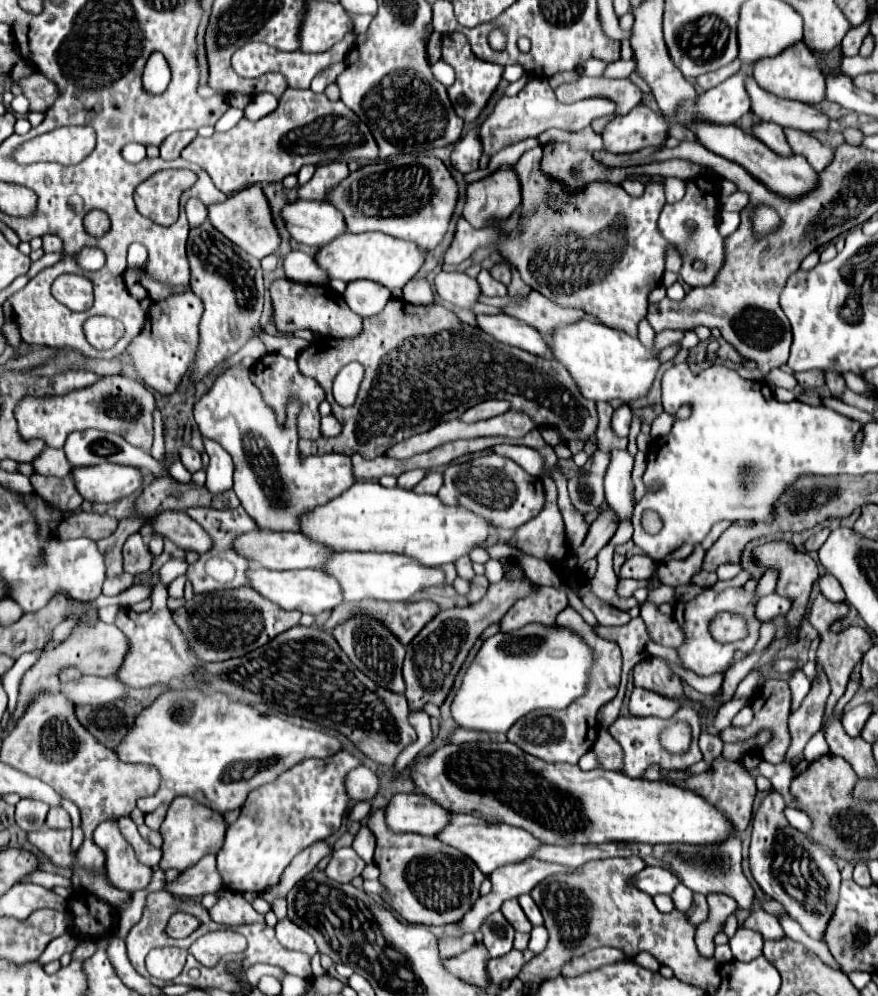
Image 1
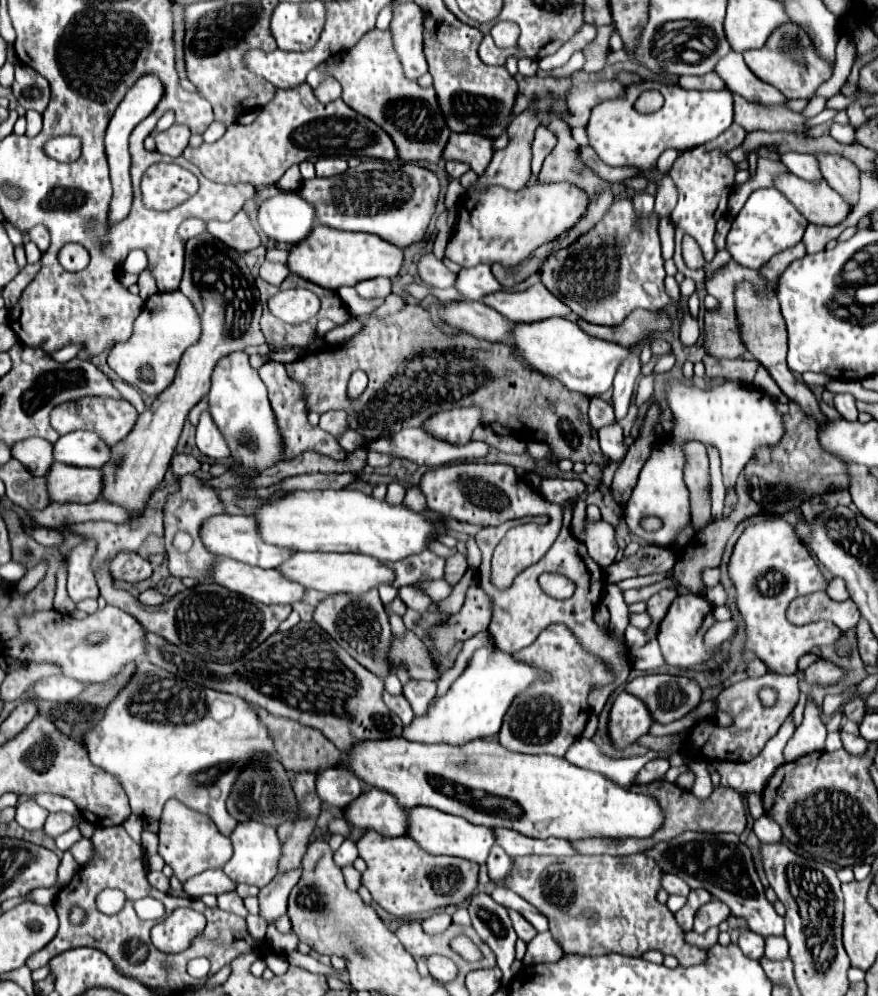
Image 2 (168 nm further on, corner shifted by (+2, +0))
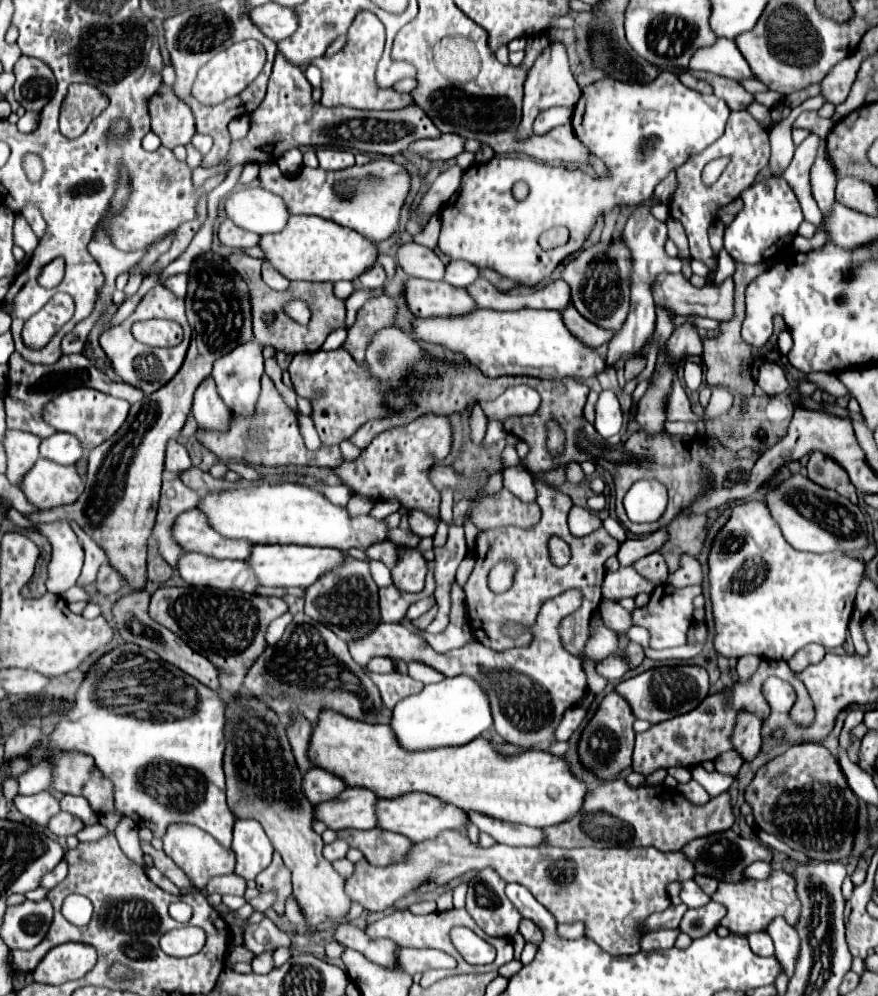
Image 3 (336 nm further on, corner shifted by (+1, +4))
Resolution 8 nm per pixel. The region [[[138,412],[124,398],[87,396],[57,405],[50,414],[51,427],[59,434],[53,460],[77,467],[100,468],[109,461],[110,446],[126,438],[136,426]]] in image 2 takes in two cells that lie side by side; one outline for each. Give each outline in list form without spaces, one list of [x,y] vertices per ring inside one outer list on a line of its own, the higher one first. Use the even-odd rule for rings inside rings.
[[[87,396],[75,401],[67,401],[62,405],[57,405],[50,414],[51,427],[63,436],[77,430],[90,431],[98,435],[108,446],[126,438],[136,426],[138,412],[129,401],[124,398]]]
[[[90,431],[67,433],[53,444],[53,460],[71,466],[100,468],[110,456],[110,446]]]

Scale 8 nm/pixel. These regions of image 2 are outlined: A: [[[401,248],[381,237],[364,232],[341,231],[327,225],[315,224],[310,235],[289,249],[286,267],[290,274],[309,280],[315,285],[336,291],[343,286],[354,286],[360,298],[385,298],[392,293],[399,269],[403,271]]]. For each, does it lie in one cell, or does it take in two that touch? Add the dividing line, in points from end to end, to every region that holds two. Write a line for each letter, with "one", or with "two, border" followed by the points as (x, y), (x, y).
A: two, border (393, 281), (388, 277), (375, 276), (361, 280), (354, 286)

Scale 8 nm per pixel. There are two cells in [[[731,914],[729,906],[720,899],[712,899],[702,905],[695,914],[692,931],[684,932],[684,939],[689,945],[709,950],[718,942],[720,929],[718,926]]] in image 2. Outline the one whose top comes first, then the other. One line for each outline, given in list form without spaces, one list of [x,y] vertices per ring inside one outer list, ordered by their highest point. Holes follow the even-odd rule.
[[[714,898],[697,910],[692,930],[696,934],[705,933],[707,929],[719,926],[730,914],[731,910],[729,910],[729,906],[720,901],[720,899]]]
[[[713,926],[702,934],[696,934],[693,930],[684,932],[684,939],[689,945],[709,950],[710,947],[714,947],[717,944],[718,935],[720,935],[720,929],[718,926]]]

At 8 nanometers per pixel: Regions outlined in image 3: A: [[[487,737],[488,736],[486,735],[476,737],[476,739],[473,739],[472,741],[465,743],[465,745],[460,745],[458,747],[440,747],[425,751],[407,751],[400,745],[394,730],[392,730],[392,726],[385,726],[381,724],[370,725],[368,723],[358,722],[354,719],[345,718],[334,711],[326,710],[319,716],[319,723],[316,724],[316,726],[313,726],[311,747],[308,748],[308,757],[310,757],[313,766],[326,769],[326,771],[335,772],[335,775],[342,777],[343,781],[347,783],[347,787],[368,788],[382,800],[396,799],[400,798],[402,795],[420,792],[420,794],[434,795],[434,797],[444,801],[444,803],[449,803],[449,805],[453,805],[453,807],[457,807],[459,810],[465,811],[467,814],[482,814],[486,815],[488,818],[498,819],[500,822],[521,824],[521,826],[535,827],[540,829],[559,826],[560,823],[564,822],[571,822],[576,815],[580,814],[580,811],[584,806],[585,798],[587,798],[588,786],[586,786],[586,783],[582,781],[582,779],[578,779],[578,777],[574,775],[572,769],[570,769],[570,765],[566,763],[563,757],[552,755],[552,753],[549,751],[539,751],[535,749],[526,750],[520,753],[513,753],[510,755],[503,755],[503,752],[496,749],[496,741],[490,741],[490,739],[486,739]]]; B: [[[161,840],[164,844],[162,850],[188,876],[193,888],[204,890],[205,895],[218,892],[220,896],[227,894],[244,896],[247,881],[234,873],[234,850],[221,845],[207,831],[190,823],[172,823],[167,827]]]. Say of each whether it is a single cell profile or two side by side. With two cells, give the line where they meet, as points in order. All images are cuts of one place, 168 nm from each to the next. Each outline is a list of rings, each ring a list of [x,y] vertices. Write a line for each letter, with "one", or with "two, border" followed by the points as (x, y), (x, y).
A: one
B: two, border (233, 873), (213, 875), (204, 884), (204, 890)

